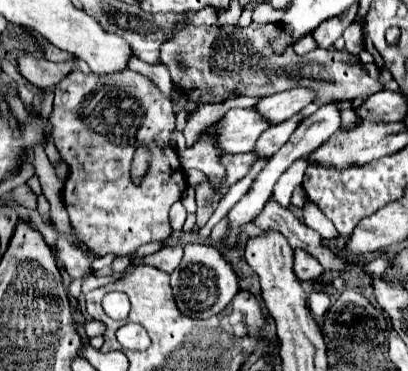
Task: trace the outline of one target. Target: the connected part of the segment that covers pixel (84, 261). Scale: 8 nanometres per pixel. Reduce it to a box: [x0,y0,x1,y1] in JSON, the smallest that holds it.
[55,235,133,293]

